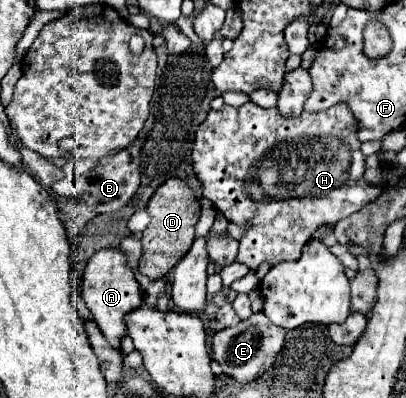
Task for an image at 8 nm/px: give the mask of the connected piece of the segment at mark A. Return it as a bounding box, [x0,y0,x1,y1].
[81,248,143,350]

